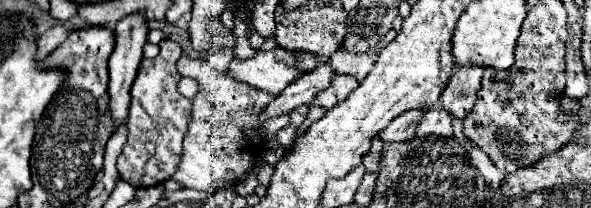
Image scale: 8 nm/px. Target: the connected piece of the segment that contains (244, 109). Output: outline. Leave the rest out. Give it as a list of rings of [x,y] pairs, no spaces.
[[[182,56],[178,60],[178,72],[198,80],[200,92],[192,100],[192,120],[184,138],[184,154],[172,178],[184,188],[196,188],[202,192],[218,192],[238,184],[250,172],[252,162],[260,158],[264,148],[264,138],[260,134],[260,114],[264,112],[264,106],[268,106],[268,102],[272,102],[276,96],[220,74],[206,60]]]

